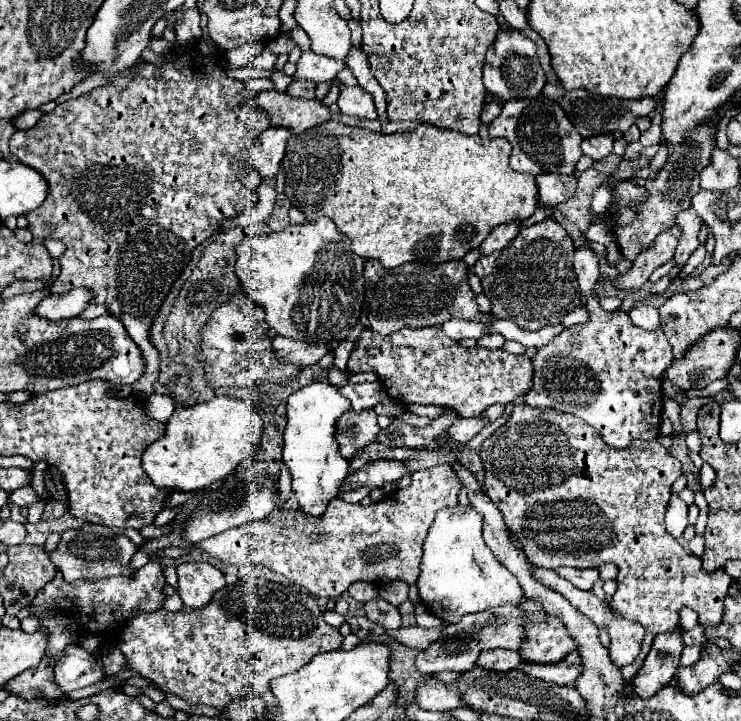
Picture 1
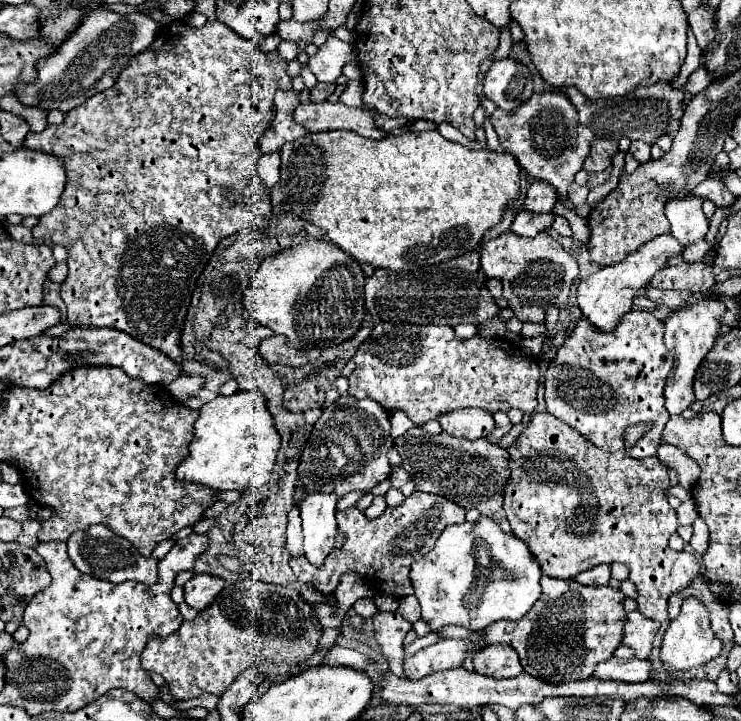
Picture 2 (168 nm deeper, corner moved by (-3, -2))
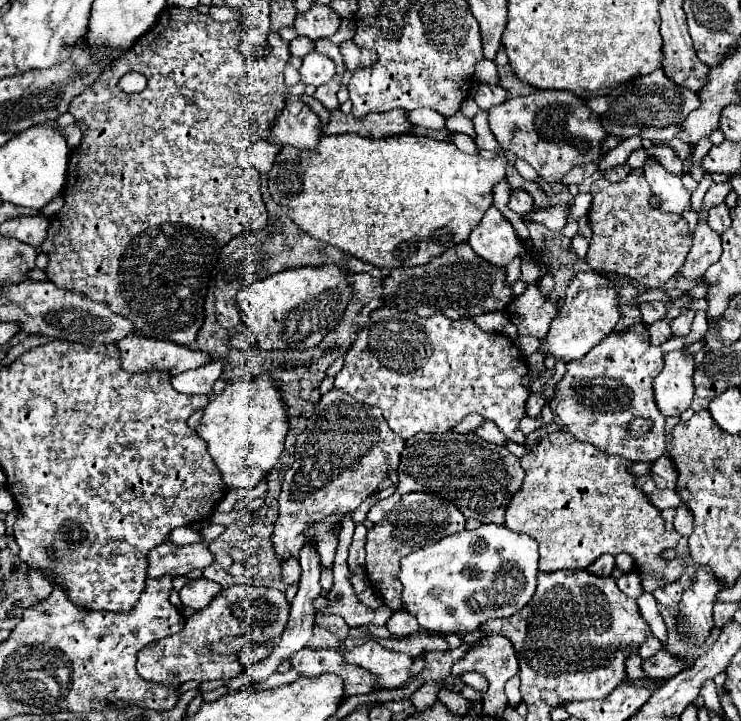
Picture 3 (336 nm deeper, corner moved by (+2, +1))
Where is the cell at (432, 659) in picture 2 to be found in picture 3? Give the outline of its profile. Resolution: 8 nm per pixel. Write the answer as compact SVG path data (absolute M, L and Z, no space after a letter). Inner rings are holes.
M366 641L364 645L356 647L354 651L348 651L342 655L346 663L360 665L362 669L368 669L376 675L376 683L380 689L396 689L402 687L402 683L410 675L412 657L404 653L394 653L384 647L380 647L376 641Z

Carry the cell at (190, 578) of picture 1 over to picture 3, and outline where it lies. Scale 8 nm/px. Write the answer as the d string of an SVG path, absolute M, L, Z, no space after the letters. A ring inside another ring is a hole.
M194 579L188 581L182 589L180 589L180 601L186 607L192 607L196 611L204 609L206 605L210 605L210 601L220 593L222 587L218 587L218 583L210 581L210 579Z

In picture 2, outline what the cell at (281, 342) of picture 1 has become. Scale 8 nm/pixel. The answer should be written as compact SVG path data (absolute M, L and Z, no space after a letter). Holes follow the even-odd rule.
M271 336L265 338L259 346L261 356L271 364L285 364L285 366L305 366L309 360L303 356L301 350L289 346L287 338L283 336Z

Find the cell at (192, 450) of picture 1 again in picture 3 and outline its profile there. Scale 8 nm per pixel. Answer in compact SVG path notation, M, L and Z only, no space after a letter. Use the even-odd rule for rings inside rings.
M260 375L248 381L228 385L222 395L216 395L208 403L198 427L198 435L208 443L208 453L212 455L216 467L224 477L224 483L230 489L252 489L254 485L258 485L260 479L268 475L270 469L278 463L280 453L284 451L286 433L288 433L288 405L284 403L280 389L276 387L270 375Z

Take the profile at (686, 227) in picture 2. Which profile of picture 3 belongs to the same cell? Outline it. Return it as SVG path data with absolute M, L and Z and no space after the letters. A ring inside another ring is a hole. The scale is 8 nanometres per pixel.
M646 159L644 177L652 187L652 193L662 199L662 209L682 215L690 207L690 193L684 189L678 175L668 173L656 159Z

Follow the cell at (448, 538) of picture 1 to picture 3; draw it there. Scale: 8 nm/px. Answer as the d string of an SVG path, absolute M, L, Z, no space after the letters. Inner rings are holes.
M480 525L478 529L474 531L462 531L458 535L450 535L450 537L444 537L440 539L438 543L434 543L432 547L424 547L416 553L410 553L402 559L402 569L400 569L400 583L404 585L404 591L402 591L402 601L404 601L404 609L410 611L418 623L420 623L420 629L426 629L426 631L440 631L440 633L472 633L472 631L478 631L478 627L482 623L486 623L488 619L496 619L496 617L510 617L514 613L518 613L534 595L536 591L536 575L538 575L538 545L536 541L530 537L530 535L524 535L524 533L514 533L510 531L508 527L504 525Z

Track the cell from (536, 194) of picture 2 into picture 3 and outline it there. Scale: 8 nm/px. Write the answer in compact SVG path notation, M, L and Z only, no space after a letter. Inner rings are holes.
M516 189L516 191L512 191L512 195L510 195L508 207L510 207L514 213L518 213L518 215L526 215L526 213L532 211L534 201L532 201L532 197L530 197L526 191Z

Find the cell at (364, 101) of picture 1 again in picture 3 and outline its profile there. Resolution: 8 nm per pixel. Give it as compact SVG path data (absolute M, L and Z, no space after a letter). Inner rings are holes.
M414 109L408 113L408 119L410 119L410 123L432 129L432 131L446 127L446 117L434 113L434 109Z

